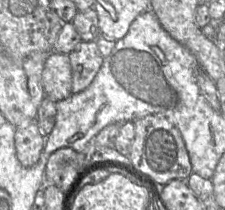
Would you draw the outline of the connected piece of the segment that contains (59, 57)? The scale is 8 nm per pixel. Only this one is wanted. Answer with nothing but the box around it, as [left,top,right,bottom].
[43,52,72,102]

